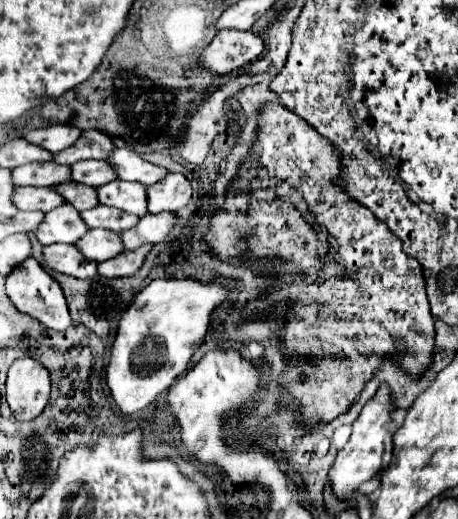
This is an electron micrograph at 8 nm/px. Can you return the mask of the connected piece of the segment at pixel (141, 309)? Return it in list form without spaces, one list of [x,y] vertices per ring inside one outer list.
[[[155,279],[143,291],[135,295],[129,309],[121,315],[117,335],[111,345],[109,363],[105,367],[105,373],[107,373],[105,381],[107,381],[109,393],[123,415],[131,415],[131,413],[145,409],[165,389],[169,389],[173,381],[177,381],[185,373],[191,355],[197,351],[197,347],[207,335],[211,311],[219,307],[227,297],[229,297],[229,291],[223,285],[213,285],[213,283],[203,285],[193,279],[181,279],[181,281],[179,279]]]

